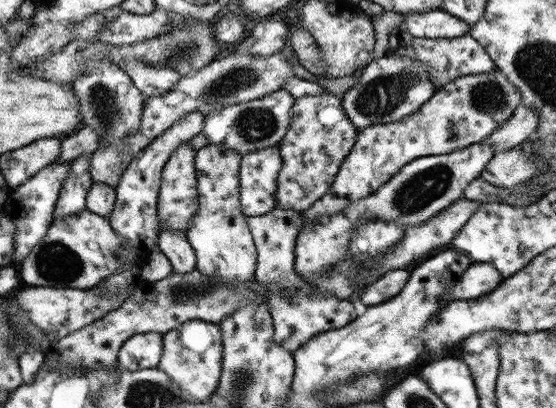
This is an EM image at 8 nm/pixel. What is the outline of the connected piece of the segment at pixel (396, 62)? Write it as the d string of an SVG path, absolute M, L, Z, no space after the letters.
M392 52L371 61L362 70L357 84L343 94L341 104L352 126L361 131L372 124L389 124L409 116L425 104L435 91L437 87L431 83L430 72L426 72L418 60Z

